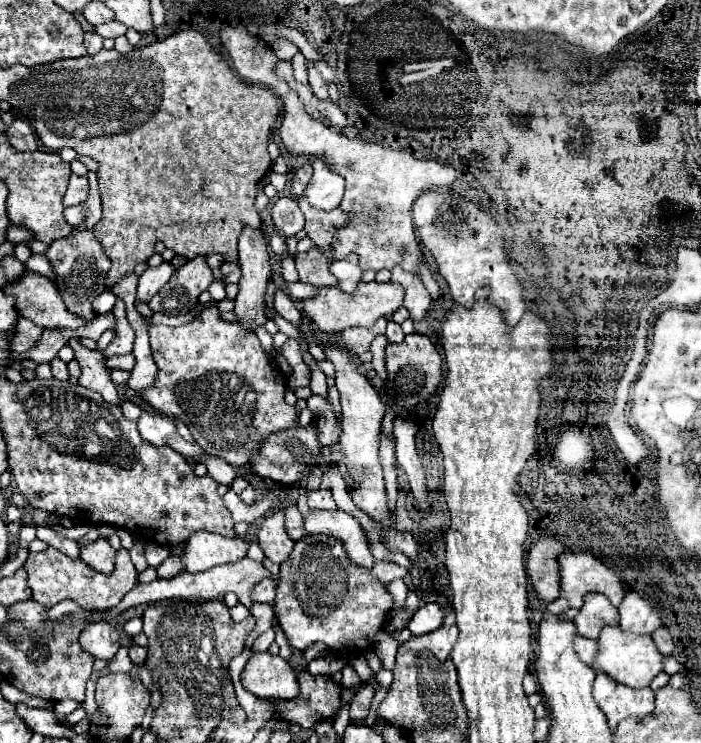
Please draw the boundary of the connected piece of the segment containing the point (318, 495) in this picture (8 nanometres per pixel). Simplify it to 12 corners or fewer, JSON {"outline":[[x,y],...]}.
{"outline":[[313,490],[307,498],[311,510],[335,510],[329,490]]}

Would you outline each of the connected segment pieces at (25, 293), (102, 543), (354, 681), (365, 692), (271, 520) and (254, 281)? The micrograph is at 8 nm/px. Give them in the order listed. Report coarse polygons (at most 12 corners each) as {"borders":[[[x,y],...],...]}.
{"borders":[[[25,270],[5,292],[41,328],[77,328],[47,276]],[[107,540],[81,546],[81,562],[97,572],[113,570],[117,552]],[[347,664],[343,674],[343,688],[353,688],[361,680],[357,672]],[[371,684],[361,688],[349,706],[351,718],[365,718],[375,696]],[[283,510],[263,520],[257,536],[265,556],[281,564],[295,542],[285,532]],[[265,230],[239,234],[239,294],[243,328],[267,322],[265,286],[271,274]]]}

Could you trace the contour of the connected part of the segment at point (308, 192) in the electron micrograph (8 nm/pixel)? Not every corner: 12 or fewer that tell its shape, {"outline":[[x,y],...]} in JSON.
{"outline":[[313,160],[313,178],[305,196],[313,208],[341,204],[345,182]]}

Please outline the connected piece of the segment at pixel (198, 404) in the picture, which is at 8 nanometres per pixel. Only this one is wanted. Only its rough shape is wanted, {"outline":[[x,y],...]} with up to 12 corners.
{"outline":[[205,308],[151,326],[139,396],[249,472],[297,410],[255,334]]}

